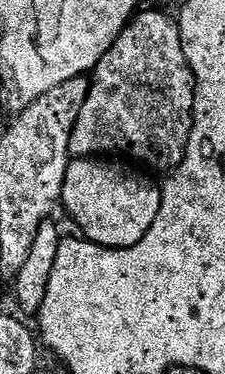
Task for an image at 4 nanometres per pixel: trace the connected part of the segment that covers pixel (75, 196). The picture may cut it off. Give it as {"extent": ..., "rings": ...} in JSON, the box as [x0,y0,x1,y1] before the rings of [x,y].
{"extent":[62,157,163,250],"rings":[[[102,157],[76,158],[69,164],[65,172],[65,184],[63,185],[62,209],[67,209],[67,214],[79,225],[78,233],[89,242],[95,242],[98,246],[105,246],[109,250],[120,250],[137,244],[153,228],[153,220],[157,220],[157,212],[161,212],[161,200],[163,192],[160,183],[154,182],[146,173],[132,168],[119,160],[104,160]]]}

